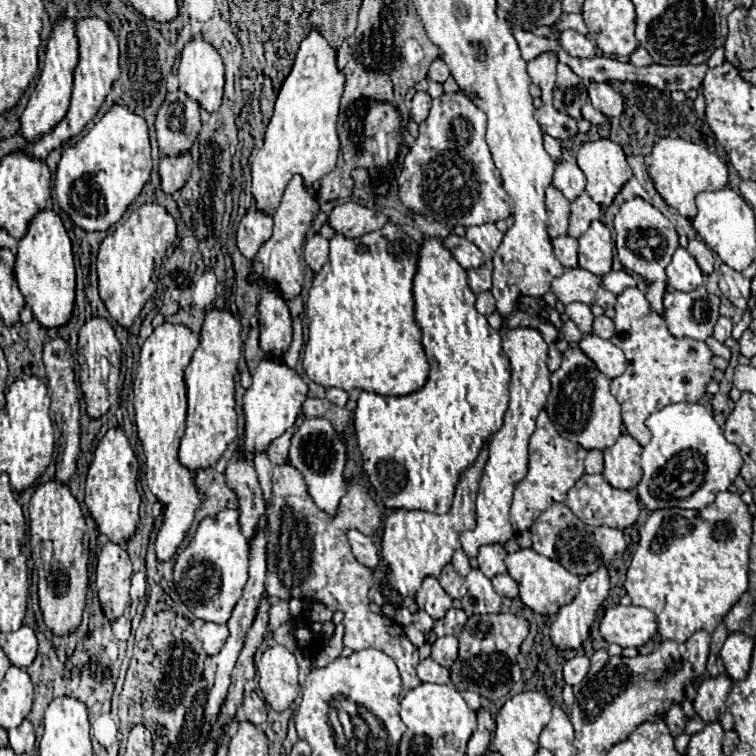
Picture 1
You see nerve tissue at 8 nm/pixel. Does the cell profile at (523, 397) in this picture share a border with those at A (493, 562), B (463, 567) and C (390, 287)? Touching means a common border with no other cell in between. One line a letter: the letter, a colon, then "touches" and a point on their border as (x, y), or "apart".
A: touches (488, 544)
B: touches (464, 552)
C: apart

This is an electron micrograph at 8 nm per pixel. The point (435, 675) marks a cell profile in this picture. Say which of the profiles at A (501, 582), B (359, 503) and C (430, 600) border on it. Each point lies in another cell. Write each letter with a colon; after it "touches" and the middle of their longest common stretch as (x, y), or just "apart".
A: apart
B: touches (417, 673)
C: apart

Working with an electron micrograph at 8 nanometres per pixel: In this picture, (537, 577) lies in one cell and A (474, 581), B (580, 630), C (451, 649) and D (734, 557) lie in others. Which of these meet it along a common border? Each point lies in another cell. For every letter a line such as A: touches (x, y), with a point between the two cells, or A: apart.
A: apart
B: touches (571, 599)
C: apart
D: apart

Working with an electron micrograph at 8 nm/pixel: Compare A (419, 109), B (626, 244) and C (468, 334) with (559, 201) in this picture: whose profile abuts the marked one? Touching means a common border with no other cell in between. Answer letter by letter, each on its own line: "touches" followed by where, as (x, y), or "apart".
A: apart
B: apart
C: apart

